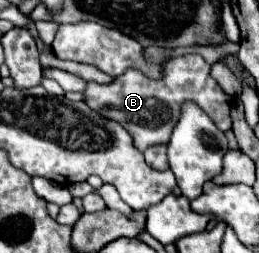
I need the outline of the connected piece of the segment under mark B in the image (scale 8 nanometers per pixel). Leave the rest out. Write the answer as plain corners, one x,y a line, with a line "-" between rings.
182,55
170,59
164,67
164,77
158,81
148,79
138,69
128,69
124,75
116,77
110,85
88,83
84,95
90,109
122,123
122,127
126,127
134,137
134,145
140,151
146,151
150,145
170,141
170,135
180,119
180,109
184,101
196,103
216,123
220,131
232,129
230,121
232,97
226,95
222,87
212,79
210,65
200,55

